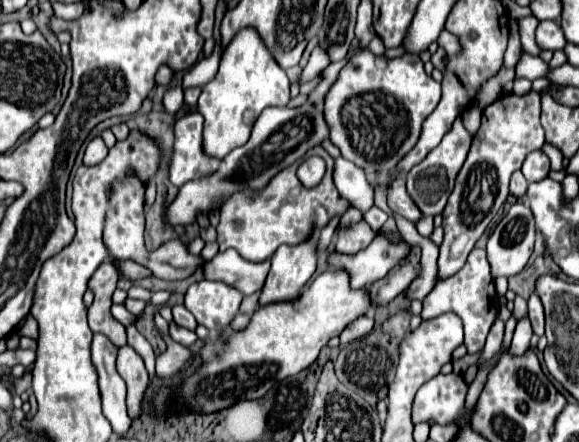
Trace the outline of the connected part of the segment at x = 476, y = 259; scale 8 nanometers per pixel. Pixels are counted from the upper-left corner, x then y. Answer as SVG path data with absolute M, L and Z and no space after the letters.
M474 248L468 256L468 262L464 264L462 270L458 270L454 276L446 278L446 282L438 282L434 290L424 298L424 308L422 308L422 320L432 320L440 314L454 312L460 316L464 324L464 344L468 348L468 354L476 354L482 350L488 330L496 320L498 314L498 296L494 288L494 280L488 270L488 260L486 260L486 250Z

